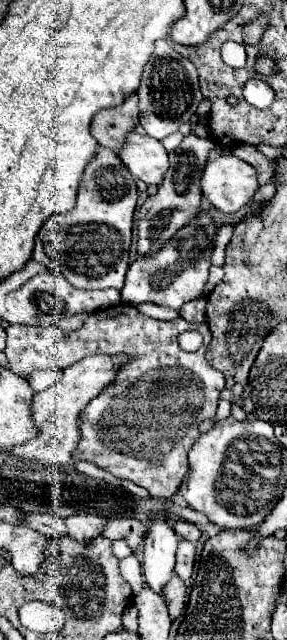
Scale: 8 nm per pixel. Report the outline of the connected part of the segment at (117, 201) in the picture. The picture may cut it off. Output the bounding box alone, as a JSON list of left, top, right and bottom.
[33,148,139,290]

